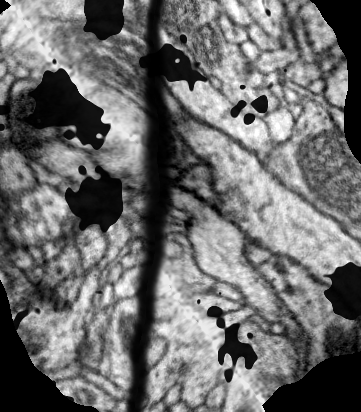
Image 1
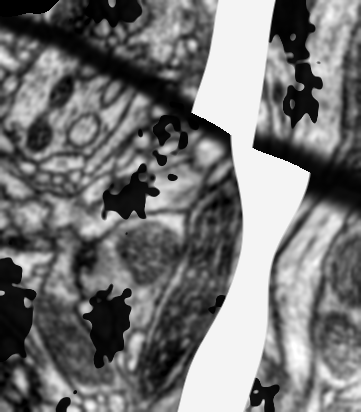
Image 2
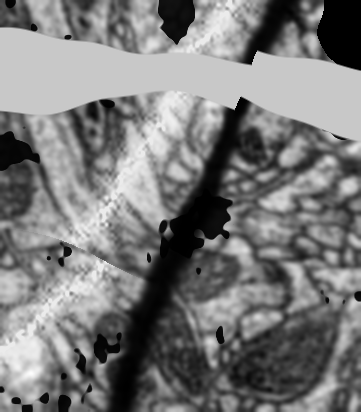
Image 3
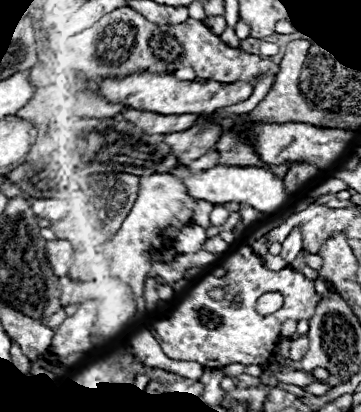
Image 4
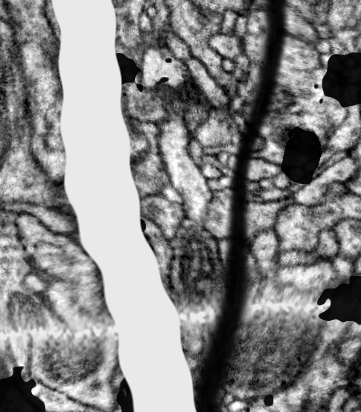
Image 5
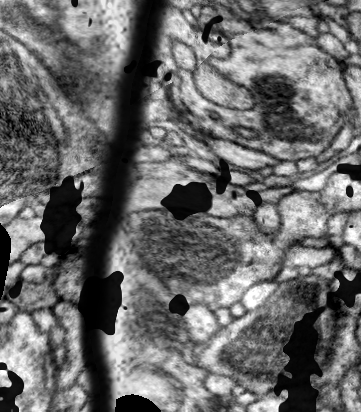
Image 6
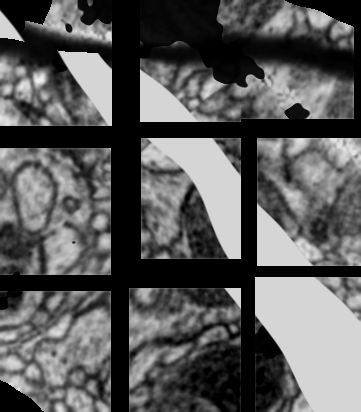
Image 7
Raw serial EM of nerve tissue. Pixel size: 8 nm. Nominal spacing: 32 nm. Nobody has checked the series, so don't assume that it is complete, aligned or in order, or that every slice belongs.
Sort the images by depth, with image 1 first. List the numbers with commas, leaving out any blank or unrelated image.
1, 2, 3, 4, 5, 6, 7

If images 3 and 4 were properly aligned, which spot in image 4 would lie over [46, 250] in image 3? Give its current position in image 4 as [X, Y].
[277, 63]

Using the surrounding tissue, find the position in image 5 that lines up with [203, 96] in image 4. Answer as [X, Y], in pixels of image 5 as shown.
[46, 253]

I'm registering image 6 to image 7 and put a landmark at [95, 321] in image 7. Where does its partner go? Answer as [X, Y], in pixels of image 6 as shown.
[290, 206]

